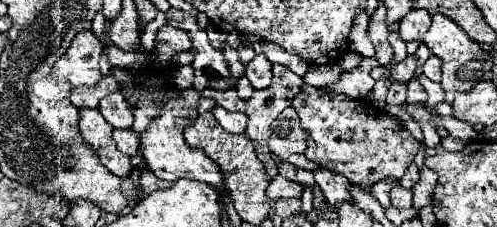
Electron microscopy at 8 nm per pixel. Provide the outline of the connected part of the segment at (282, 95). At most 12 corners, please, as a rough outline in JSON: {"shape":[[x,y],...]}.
{"shape":[[273,64],[273,82],[247,100],[245,136],[265,164],[279,174],[267,140],[271,122],[299,94],[301,80]]}

